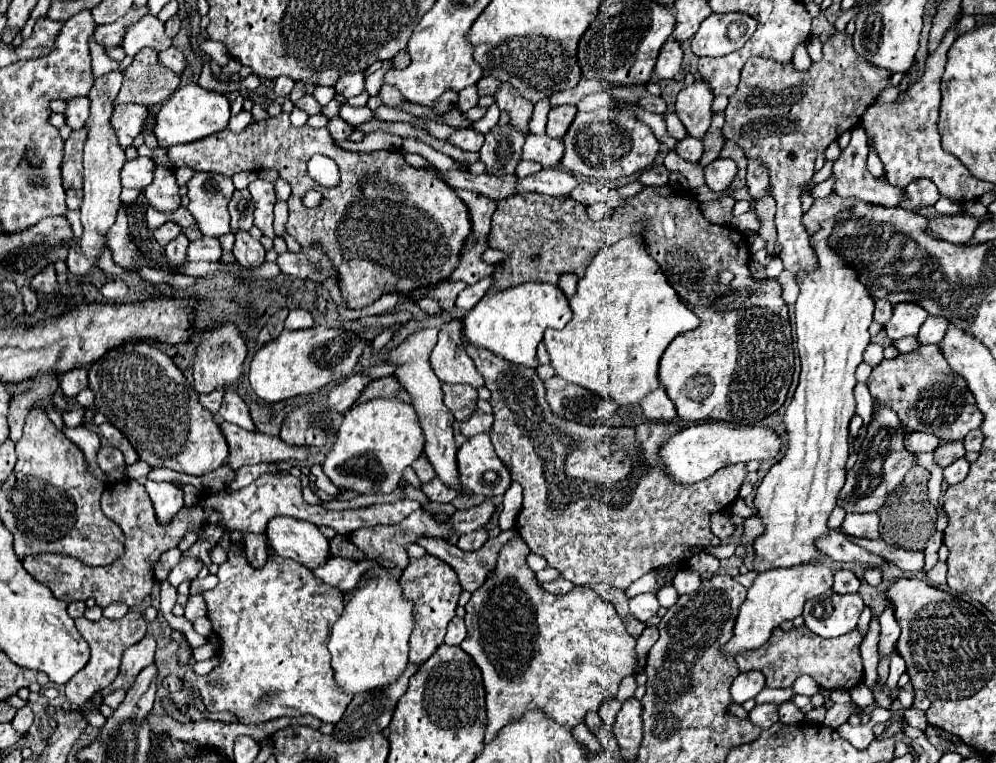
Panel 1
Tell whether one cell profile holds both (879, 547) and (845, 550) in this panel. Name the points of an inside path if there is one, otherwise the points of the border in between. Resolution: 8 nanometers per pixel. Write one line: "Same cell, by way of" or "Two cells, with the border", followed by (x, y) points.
Two cells, with the border (849, 536), (849, 539), (855, 545), (864, 547), (867, 551), (884, 557), (885, 561)

